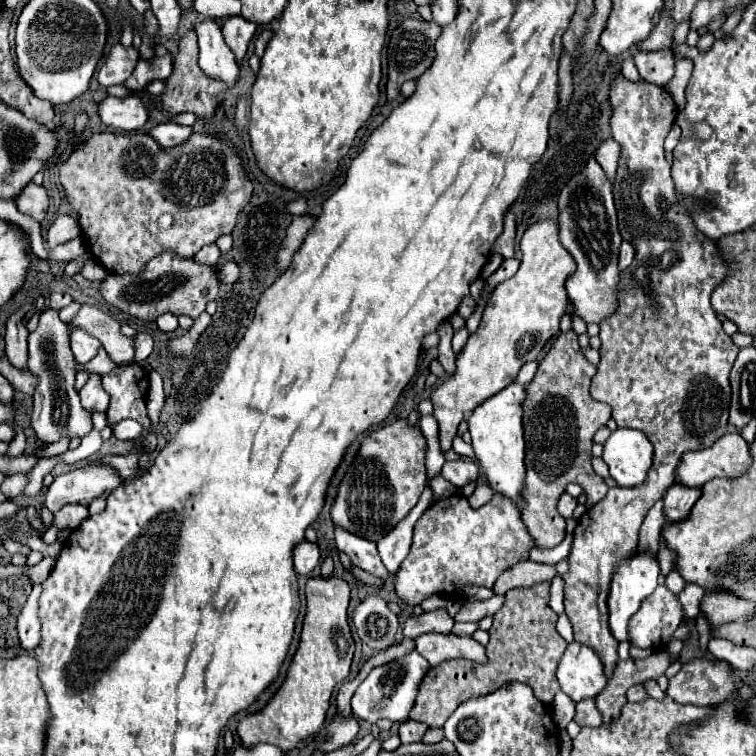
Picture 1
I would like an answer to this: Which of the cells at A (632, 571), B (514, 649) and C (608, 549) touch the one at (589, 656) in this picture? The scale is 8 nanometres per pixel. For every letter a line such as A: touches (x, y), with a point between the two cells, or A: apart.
A: apart
B: touches (557, 667)
C: touches (596, 653)

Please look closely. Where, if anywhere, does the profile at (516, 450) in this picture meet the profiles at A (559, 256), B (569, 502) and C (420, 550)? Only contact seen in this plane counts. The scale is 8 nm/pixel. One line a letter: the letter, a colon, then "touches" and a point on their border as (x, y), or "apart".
A: touches (489, 398)
B: apart
C: touches (507, 496)

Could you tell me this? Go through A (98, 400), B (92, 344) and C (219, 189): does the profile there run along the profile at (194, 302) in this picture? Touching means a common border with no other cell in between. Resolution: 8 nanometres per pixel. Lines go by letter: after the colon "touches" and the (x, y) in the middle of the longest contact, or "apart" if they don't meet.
A: apart
B: apart
C: touches (150, 260)

